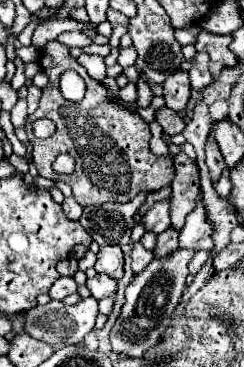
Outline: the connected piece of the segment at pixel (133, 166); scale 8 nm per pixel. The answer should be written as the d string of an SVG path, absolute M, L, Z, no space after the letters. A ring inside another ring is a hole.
M50 40L40 52L40 68L48 76L48 86L42 88L38 110L28 116L26 132L32 142L34 166L40 176L54 182L62 180L72 186L72 196L80 206L100 206L106 202L128 202L140 192L160 190L174 180L174 156L158 156L150 150L150 128L136 112L122 108L118 102L108 100L108 90L102 82L92 80L88 72L70 56L70 48L58 40ZM64 70L76 70L86 82L86 96L80 102L62 98L58 90L58 78ZM38 118L50 118L56 124L56 134L40 140L32 134L32 122ZM58 154L70 154L76 160L72 174L56 174L52 162Z

